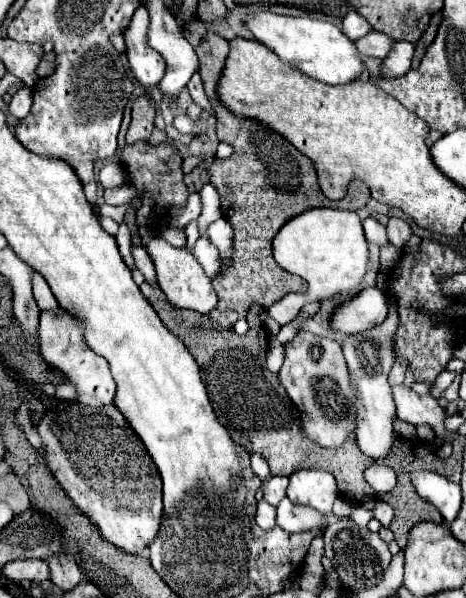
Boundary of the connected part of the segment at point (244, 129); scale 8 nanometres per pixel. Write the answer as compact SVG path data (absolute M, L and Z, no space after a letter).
M209 30L205 40L195 48L195 52L201 62L199 74L201 74L207 98L211 100L217 112L217 138L233 146L233 154L229 158L225 160L215 158L215 162L209 166L211 184L221 194L223 216L231 222L235 230L235 262L229 268L223 268L217 274L217 278L213 278L215 290L219 292L219 304L209 314L209 318L215 328L231 328L239 318L245 318L247 310L253 304L269 308L271 304L281 300L285 294L307 292L307 282L299 276L285 272L275 262L271 252L271 242L287 220L317 206L359 210L369 202L371 194L363 182L353 180L347 188L345 198L331 202L321 192L317 184L315 166L305 154L301 154L293 144L289 144L283 136L279 136L265 124L249 120L249 118L233 116L217 100L215 86L229 52L227 40Z

